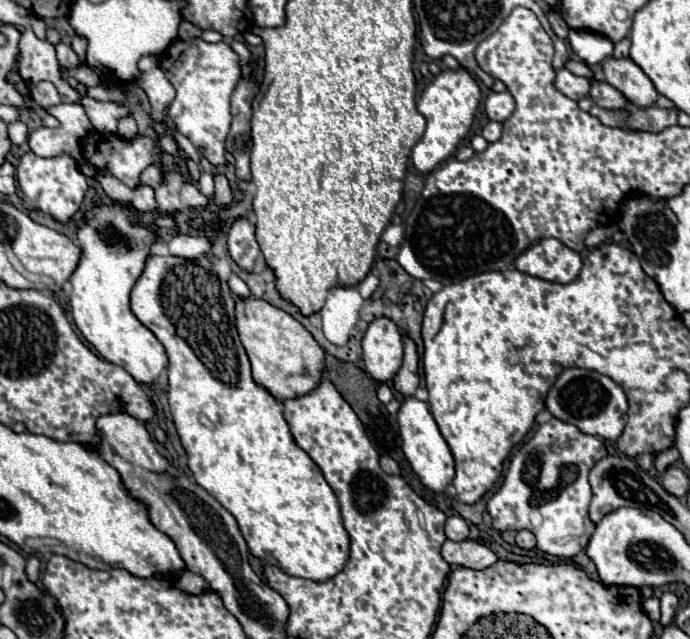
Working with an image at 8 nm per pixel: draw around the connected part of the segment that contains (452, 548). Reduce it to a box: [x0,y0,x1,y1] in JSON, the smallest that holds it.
[441,541,499,569]

